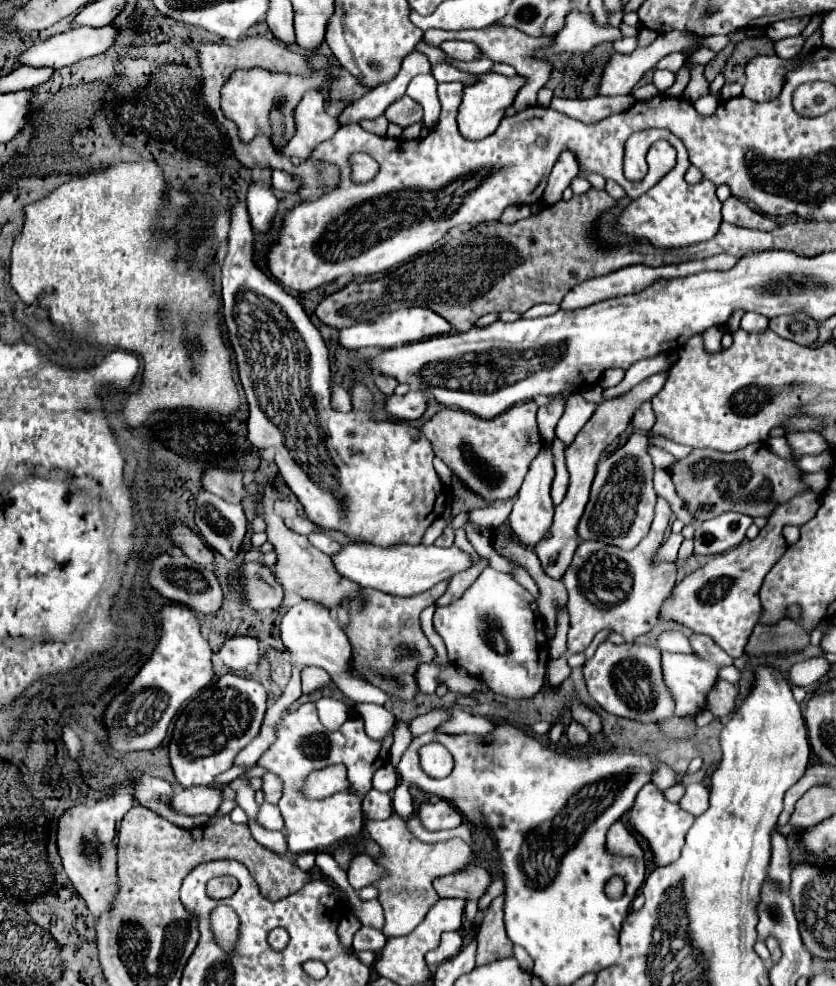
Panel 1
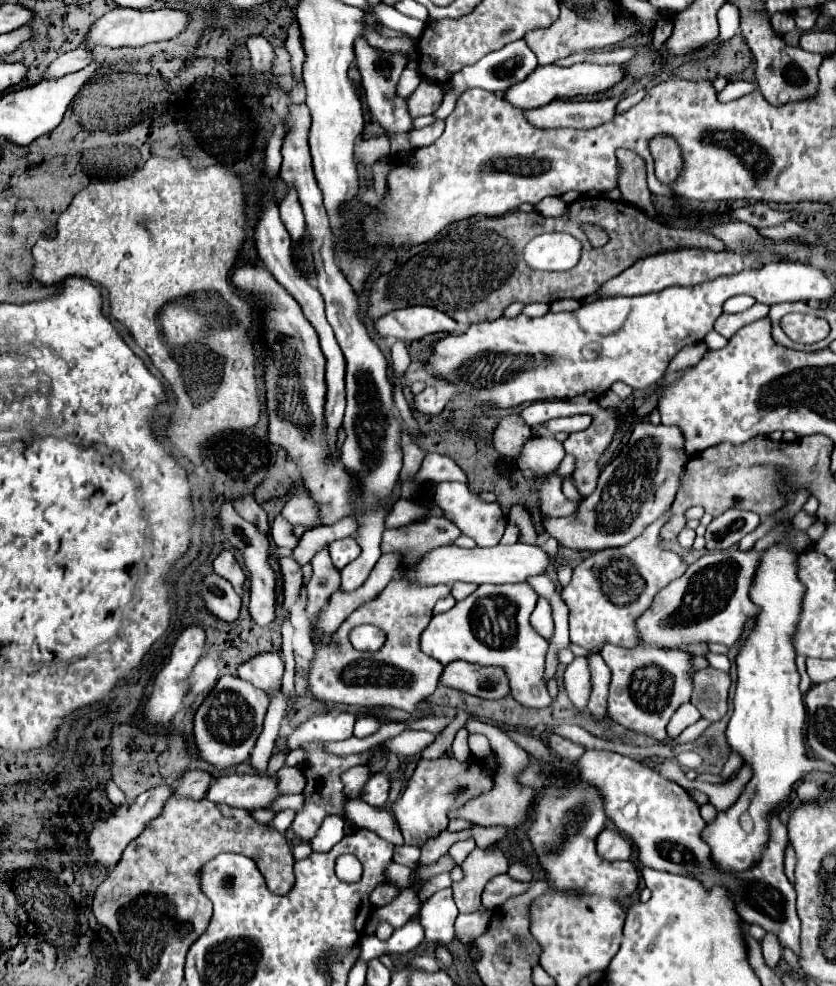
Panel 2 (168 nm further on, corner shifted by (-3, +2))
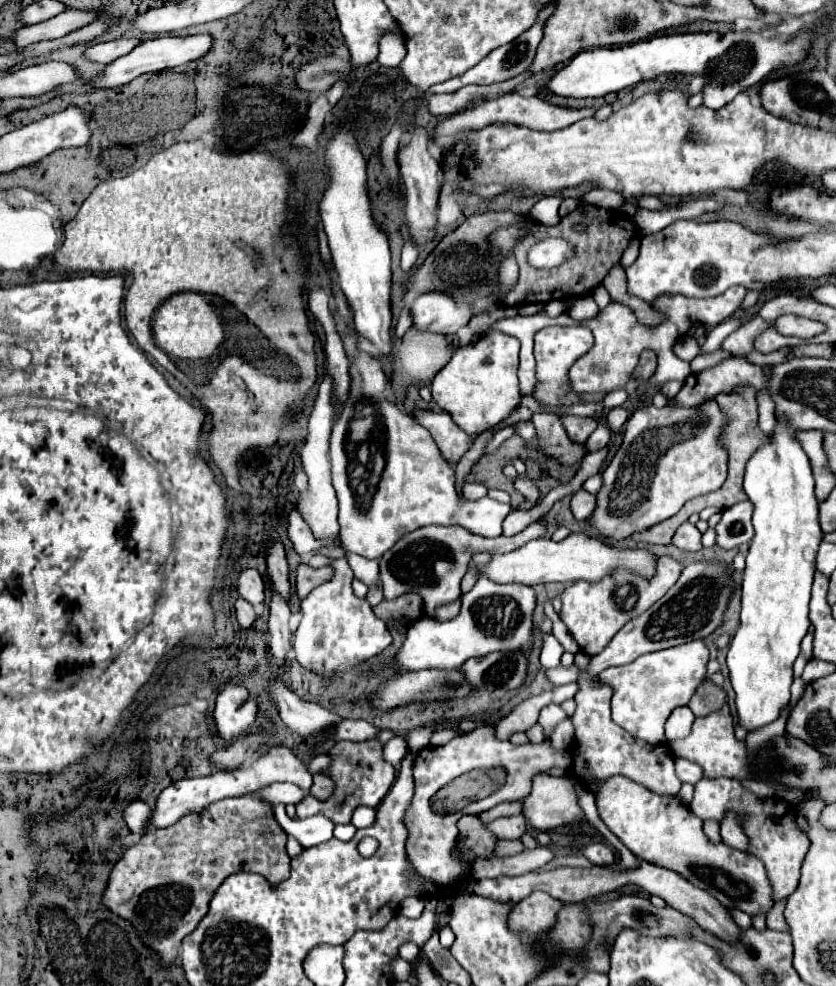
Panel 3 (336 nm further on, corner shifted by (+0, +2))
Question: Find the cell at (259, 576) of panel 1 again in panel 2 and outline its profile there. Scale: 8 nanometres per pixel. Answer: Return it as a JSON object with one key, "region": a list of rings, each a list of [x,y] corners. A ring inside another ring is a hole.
{"region":[[[279,558],[281,574],[283,574],[283,608],[293,606],[299,600],[299,590],[303,584],[301,566],[293,558]]]}

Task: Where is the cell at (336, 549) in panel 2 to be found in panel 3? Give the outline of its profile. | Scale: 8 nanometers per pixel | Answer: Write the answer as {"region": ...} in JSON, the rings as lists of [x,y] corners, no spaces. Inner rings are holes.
{"region":[[[348,554],[348,564],[358,580],[362,580],[366,586],[376,586],[380,582],[378,574],[378,562],[376,560],[366,560],[358,554]]]}

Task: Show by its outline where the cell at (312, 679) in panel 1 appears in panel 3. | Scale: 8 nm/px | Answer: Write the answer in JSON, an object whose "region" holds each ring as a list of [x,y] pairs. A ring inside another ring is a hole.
{"region":[[[402,594],[400,598],[396,598],[392,602],[384,600],[380,606],[374,608],[374,614],[378,618],[382,618],[384,622],[390,622],[390,618],[394,618],[396,622],[406,620],[410,624],[422,616],[422,612],[424,612],[422,606],[424,606],[424,602],[418,594]]]}

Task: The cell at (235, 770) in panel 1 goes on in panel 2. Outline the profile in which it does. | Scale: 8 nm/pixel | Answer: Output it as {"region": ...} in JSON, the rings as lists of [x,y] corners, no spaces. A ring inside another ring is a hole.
{"region":[[[327,712],[309,718],[303,722],[299,728],[293,730],[293,734],[287,738],[286,748],[291,751],[299,748],[301,742],[311,742],[311,740],[347,740],[353,736],[353,724],[355,724],[355,714],[351,712]]]}

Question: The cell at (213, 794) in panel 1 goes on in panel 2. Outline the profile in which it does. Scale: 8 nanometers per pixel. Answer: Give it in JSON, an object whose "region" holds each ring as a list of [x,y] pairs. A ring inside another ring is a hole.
{"region":[[[233,774],[217,778],[205,796],[209,802],[229,804],[235,808],[267,808],[269,802],[279,796],[279,792],[275,778]]]}

